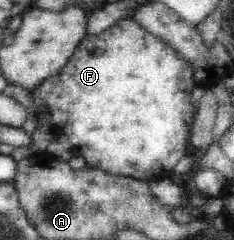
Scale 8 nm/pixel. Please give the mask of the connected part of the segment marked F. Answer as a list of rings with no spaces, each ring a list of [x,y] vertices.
[[[133,18],[120,19],[100,34],[86,35],[69,58],[69,62],[54,76],[46,78],[32,90],[34,104],[50,111],[52,136],[64,133],[73,152],[82,156],[88,166],[114,176],[150,180],[165,176],[186,154],[190,126],[197,110],[191,97],[195,87],[190,61]]]

